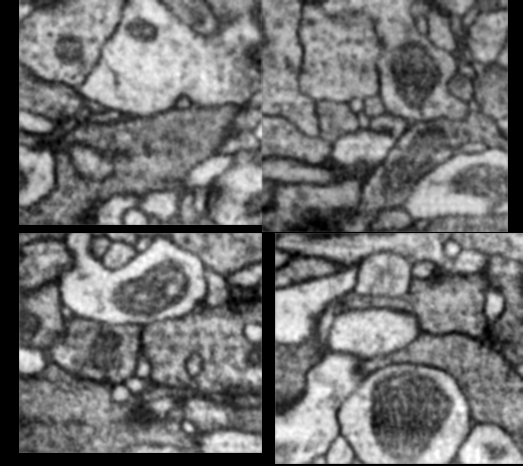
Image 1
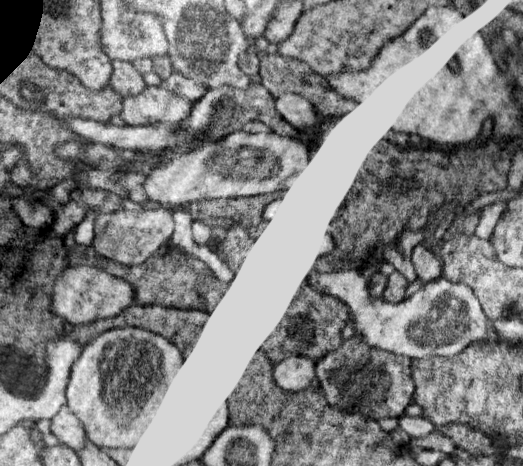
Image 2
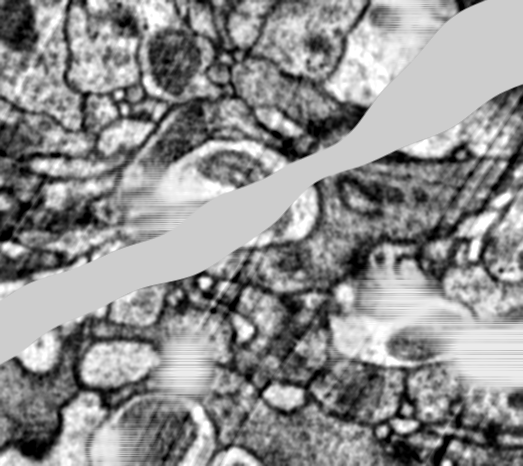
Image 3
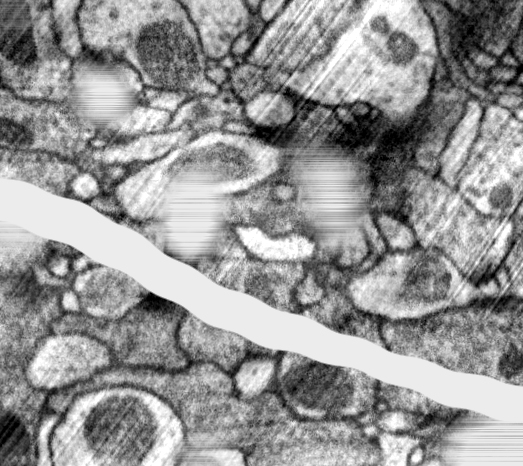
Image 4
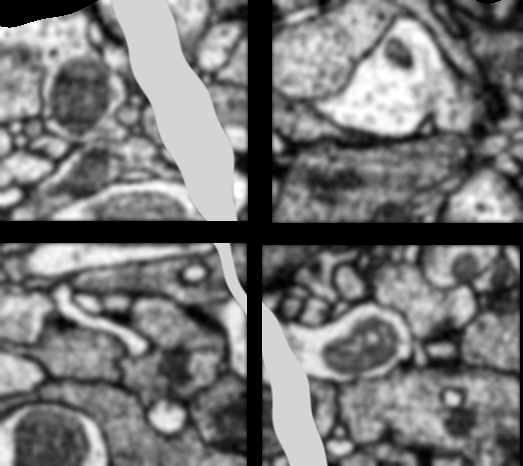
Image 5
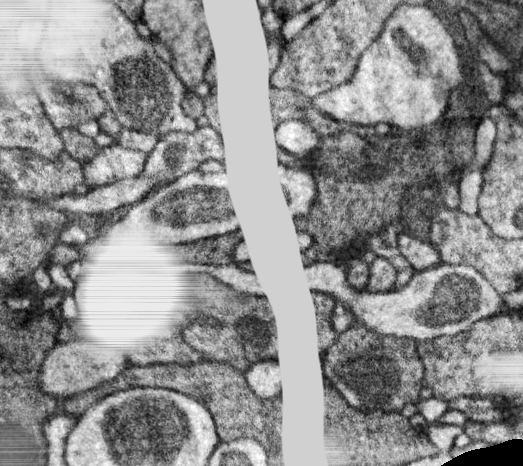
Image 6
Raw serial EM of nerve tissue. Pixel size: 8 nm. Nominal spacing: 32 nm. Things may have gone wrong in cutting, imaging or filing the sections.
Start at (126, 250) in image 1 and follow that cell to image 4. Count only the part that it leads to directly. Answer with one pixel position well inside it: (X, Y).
(354, 247)

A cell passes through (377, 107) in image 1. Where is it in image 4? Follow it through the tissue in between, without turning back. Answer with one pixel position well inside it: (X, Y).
(130, 82)

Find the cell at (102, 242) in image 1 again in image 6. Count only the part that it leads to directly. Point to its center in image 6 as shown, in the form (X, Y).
(357, 273)

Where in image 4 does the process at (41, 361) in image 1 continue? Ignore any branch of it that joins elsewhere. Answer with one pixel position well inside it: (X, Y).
(252, 377)

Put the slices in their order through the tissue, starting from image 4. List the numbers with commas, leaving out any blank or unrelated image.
4, 6, 2, 5, 3, 1

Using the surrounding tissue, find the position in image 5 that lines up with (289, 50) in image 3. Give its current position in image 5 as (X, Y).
(295, 72)

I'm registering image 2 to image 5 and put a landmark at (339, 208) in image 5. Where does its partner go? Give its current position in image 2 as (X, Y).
(404, 209)

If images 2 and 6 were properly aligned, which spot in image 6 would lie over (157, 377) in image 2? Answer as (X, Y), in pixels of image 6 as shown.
(185, 432)

